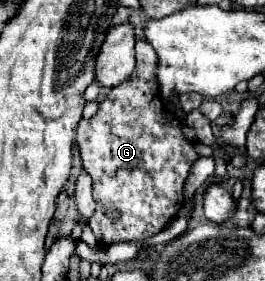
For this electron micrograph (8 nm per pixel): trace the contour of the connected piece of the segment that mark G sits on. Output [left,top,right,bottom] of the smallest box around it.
[78,39,198,245]

